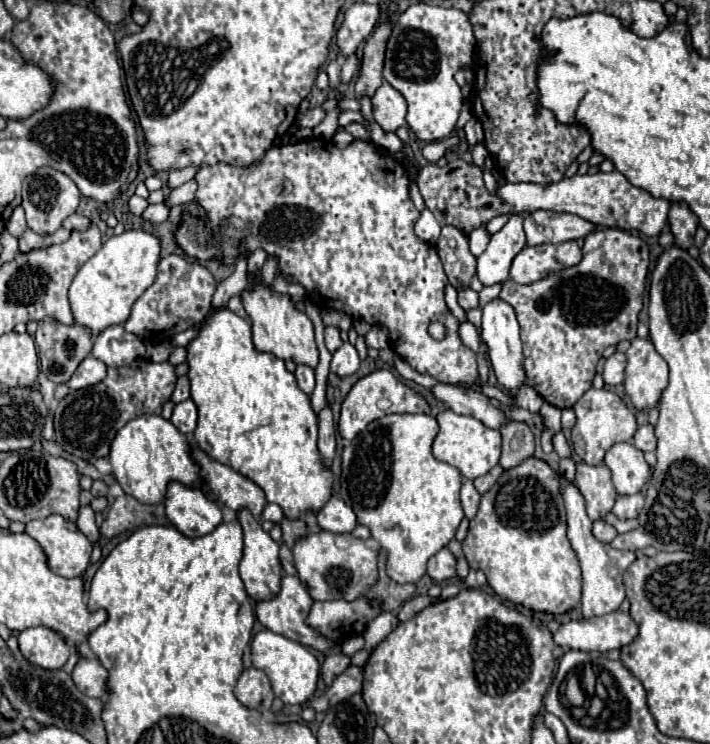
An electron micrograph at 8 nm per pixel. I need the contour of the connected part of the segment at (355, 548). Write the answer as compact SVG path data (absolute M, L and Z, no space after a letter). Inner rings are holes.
M317 532L295 540L293 564L313 600L355 600L377 580L377 552L351 534Z

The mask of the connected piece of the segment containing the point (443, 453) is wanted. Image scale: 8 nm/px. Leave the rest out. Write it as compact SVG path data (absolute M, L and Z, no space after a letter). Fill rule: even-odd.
M453 410L439 412L437 422L439 422L439 432L433 440L433 456L437 460L459 468L459 472L469 480L475 480L475 478L487 474L499 462L499 456L501 456L501 434L499 434L499 430L487 428L477 418L461 416L461 414L455 414Z

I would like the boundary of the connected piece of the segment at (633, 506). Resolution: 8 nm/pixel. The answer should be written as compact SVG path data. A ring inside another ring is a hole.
M633 494L629 498L617 498L615 506L613 506L613 514L619 518L619 520L627 520L627 518L637 518L641 508L643 508L643 494Z

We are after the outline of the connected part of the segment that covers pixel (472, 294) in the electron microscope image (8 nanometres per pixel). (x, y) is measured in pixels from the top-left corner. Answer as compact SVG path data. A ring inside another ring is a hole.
M465 288L465 290L459 290L459 304L463 310L471 310L471 308L479 308L479 296L475 290L471 288Z

